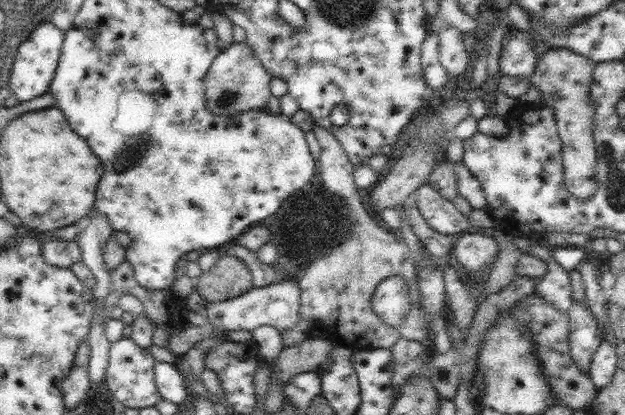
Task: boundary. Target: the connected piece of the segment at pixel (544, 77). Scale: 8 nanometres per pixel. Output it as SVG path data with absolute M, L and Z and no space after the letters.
M549 48L536 63L535 71L530 77L531 84L541 91L542 102L540 107L549 107L555 111L555 123L558 137L562 144L562 164L565 175L565 186L577 199L593 197L599 188L600 166L594 143L593 127L597 122L597 106L593 106L590 94L591 80L596 63L583 55L575 53L569 48Z

